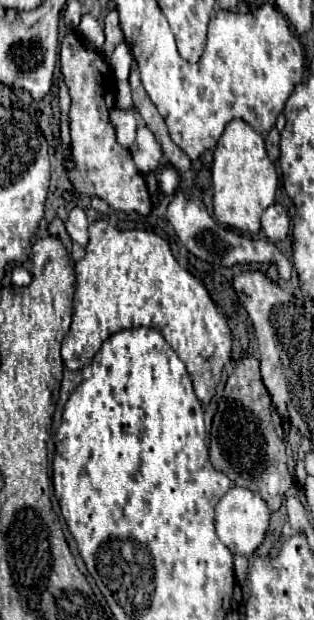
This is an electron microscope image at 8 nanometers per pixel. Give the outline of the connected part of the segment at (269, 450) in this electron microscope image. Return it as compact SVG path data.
M251 358L249 362L239 364L231 380L227 380L223 398L213 418L209 450L215 468L227 474L235 486L257 492L273 512L279 510L285 492L293 484L285 464L283 422L261 380L259 364Z

